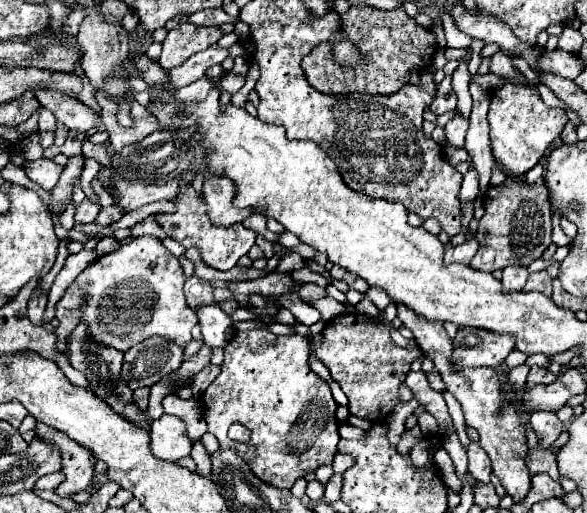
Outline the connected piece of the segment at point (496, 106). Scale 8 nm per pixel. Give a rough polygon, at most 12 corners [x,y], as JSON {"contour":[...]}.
{"contour":[[537,86],[491,94],[493,156],[527,174],[559,140],[567,114]]}

